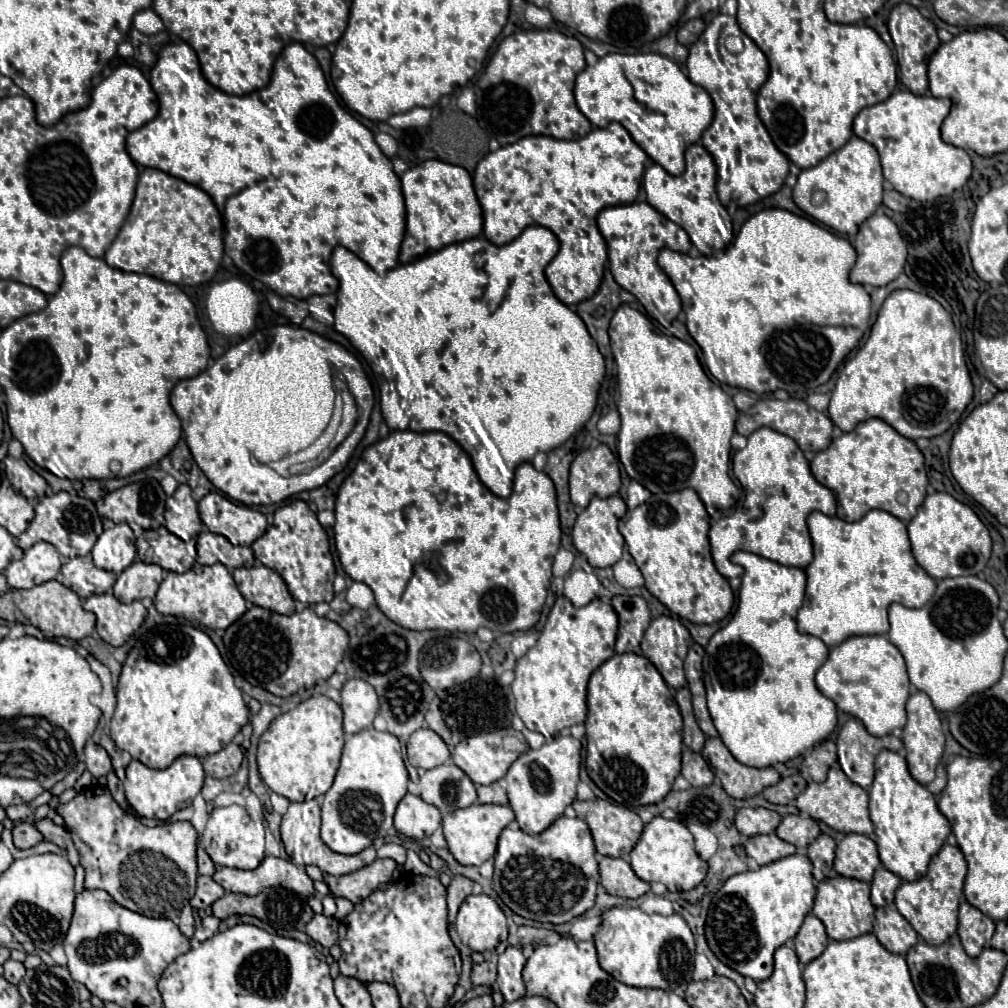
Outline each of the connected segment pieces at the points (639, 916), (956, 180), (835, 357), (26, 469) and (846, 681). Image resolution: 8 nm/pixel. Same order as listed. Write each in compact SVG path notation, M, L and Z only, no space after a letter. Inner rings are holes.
M650 891L638 899L629 900L627 906L610 908L602 914L604 922L594 936L594 944L598 950L600 966L608 974L612 974L616 980L636 988L662 988L662 990L676 990L682 982L692 980L692 968L694 968L694 956L696 956L694 936L682 916L676 913L664 915L665 903L671 902Z
M896 90L888 100L860 110L854 118L854 134L878 150L884 178L900 194L922 202L936 200L960 190L972 174L968 152L940 138L940 126L948 112L948 98L916 96L908 90Z
M780 208L762 210L756 216L752 216L748 222L744 222L744 238L740 238L740 234L738 234L738 240L734 240L722 254L692 258L688 254L680 254L680 252L674 252L670 248L664 248L664 250L660 250L660 256L658 256L660 268L668 274L676 292L682 298L682 308L686 312L686 328L688 328L690 336L694 338L696 344L700 346L704 363L710 374L716 380L720 380L722 384L738 386L738 388L744 388L744 390L750 390L750 392L756 392L756 394L774 392L774 390L782 388L786 392L792 392L792 396L794 394L804 396L804 392L826 384L830 380L830 376L834 374L834 370L838 368L838 364L858 346L858 342L864 336L864 330L870 328L870 308L872 308L870 296L864 290L864 286L852 284L848 280L848 274L850 274L854 262L856 262L856 250L852 248L852 244L848 240L828 232L826 228L818 226L816 222L812 222L808 218L796 216L796 214L792 214L788 210L780 210Z
M6 456L4 464L6 464L6 476L8 476L10 484L20 494L24 494L28 500L40 498L46 494L46 488L48 488L46 480L36 470L32 470L26 460Z
M852 636L842 644L830 648L828 660L816 672L816 686L818 690L834 700L834 704L844 710L846 714L864 722L866 730L872 736L886 736L896 728L906 724L906 700L910 696L910 680L906 674L906 664L900 650L886 638L886 636Z

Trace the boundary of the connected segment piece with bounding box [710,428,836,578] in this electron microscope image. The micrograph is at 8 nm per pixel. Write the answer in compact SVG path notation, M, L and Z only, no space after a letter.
M760 428L748 436L748 446L744 450L734 452L732 472L742 484L746 500L744 507L734 515L721 517L710 528L712 558L718 572L726 578L742 576L742 568L730 562L730 556L738 550L758 554L784 566L806 568L812 562L812 540L806 518L814 510L834 516L836 496L830 488L816 482L796 442L772 428Z

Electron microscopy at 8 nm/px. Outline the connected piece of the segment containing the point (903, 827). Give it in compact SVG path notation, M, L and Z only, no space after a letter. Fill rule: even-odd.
M882 750L876 758L876 776L870 788L870 820L876 826L872 838L882 864L902 880L922 878L930 858L950 834L950 822L938 810L934 794L910 776L906 760L892 750Z

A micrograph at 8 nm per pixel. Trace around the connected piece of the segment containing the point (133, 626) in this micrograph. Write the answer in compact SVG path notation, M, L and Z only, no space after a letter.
M112 592L86 598L84 610L96 614L96 630L102 640L112 646L122 646L128 642L148 614L140 600L122 604L112 596Z

